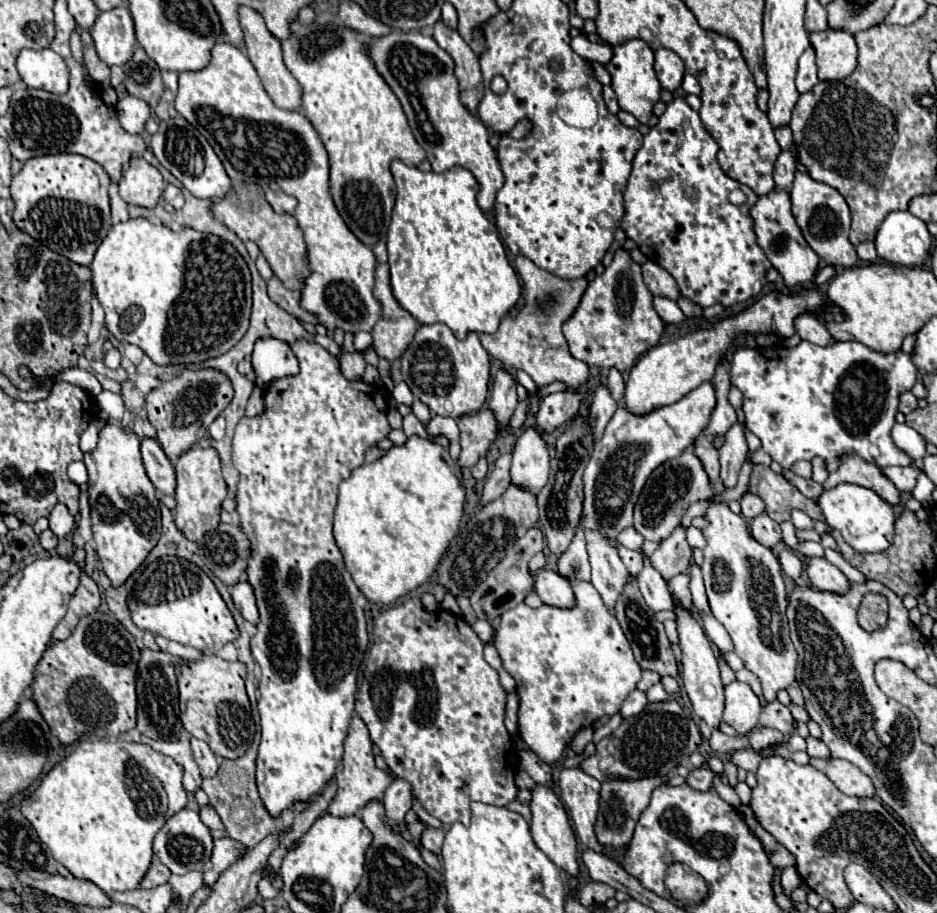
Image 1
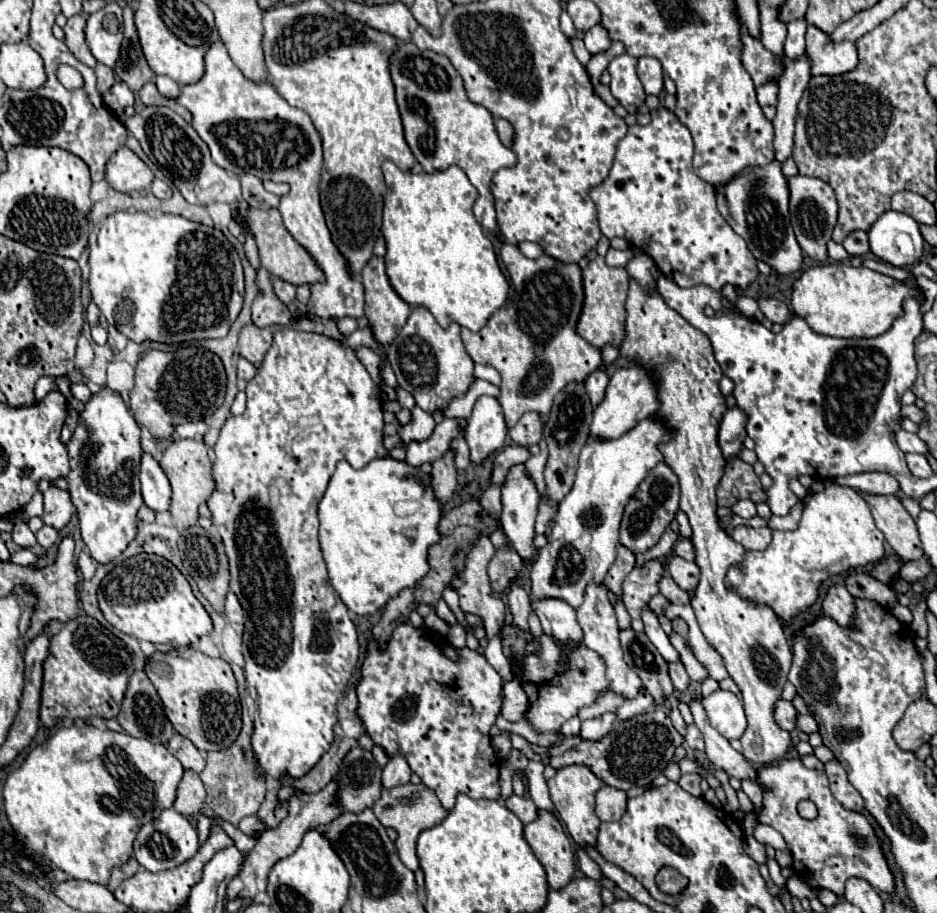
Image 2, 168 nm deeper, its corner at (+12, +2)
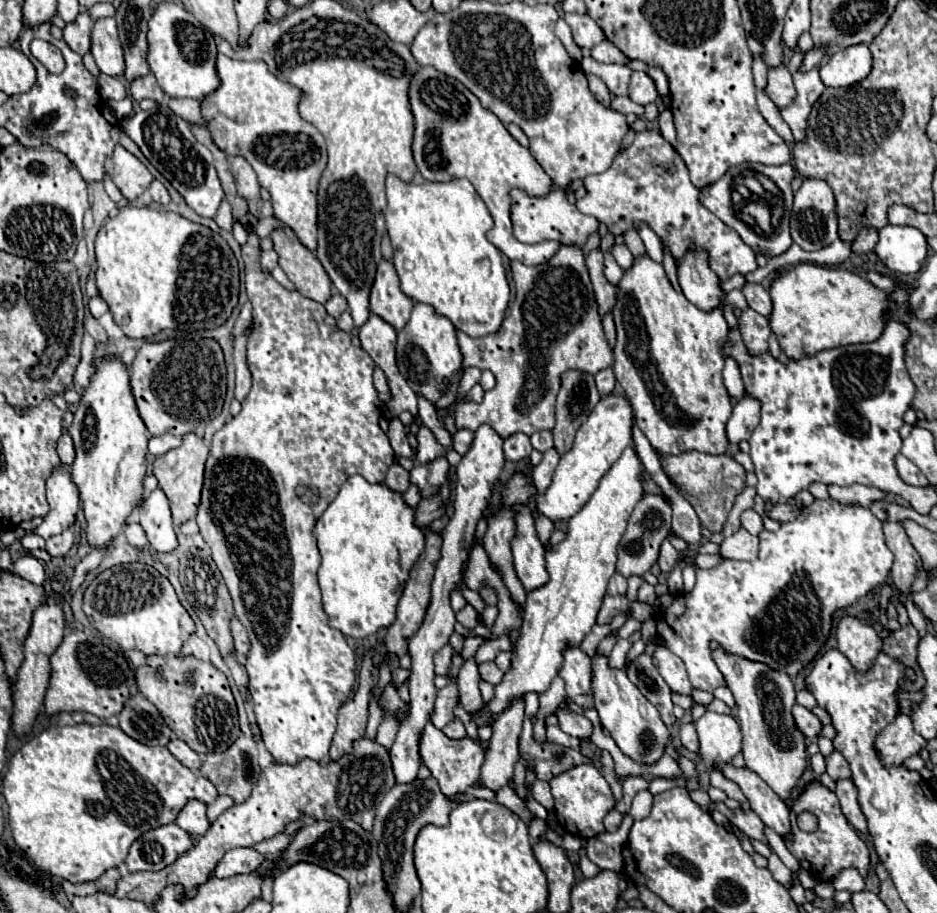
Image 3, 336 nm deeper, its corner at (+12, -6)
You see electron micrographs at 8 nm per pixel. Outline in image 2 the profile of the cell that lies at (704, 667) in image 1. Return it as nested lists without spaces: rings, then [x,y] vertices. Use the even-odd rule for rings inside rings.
[[[691,699],[689,707],[695,717],[695,725],[699,727],[699,731],[705,737],[705,747],[707,747],[705,753],[707,753],[709,761],[717,769],[723,769],[731,777],[755,779],[755,767],[751,767],[751,763],[747,763],[745,757],[741,753],[737,753],[729,745],[729,741],[709,725],[709,717],[707,717],[707,711],[705,711],[701,699]]]

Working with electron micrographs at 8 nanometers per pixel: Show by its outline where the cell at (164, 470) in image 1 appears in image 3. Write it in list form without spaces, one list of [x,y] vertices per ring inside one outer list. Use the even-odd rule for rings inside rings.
[[[155,489],[139,507],[139,523],[147,535],[151,549],[157,553],[171,553],[177,549],[177,535],[171,523],[169,501],[161,489]]]

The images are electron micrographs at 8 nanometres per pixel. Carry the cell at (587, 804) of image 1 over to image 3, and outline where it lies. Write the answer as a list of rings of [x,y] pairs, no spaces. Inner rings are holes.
[[[581,763],[577,767],[557,775],[555,779],[551,779],[549,785],[551,785],[553,799],[555,799],[555,817],[567,833],[577,835],[581,839],[591,839],[605,831],[603,817],[615,807],[615,799],[609,789],[609,783],[605,781],[605,777],[601,775],[601,771],[595,765]]]

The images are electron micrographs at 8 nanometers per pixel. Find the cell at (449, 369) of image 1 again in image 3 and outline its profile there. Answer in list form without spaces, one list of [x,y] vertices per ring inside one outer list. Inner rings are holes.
[[[415,303],[407,325],[399,331],[397,367],[413,391],[421,391],[421,395],[435,403],[445,391],[443,379],[449,379],[455,371],[461,371],[461,351],[453,323],[447,317],[437,315],[431,305]]]

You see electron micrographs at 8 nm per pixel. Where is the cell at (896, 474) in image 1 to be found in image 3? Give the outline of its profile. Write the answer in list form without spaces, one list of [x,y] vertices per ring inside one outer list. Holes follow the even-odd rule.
[[[829,485],[829,495],[831,499],[845,503],[845,505],[861,505],[869,507],[877,499],[885,499],[885,491],[875,489],[875,487],[865,487],[865,485],[849,485],[849,487],[839,487],[839,485]]]

